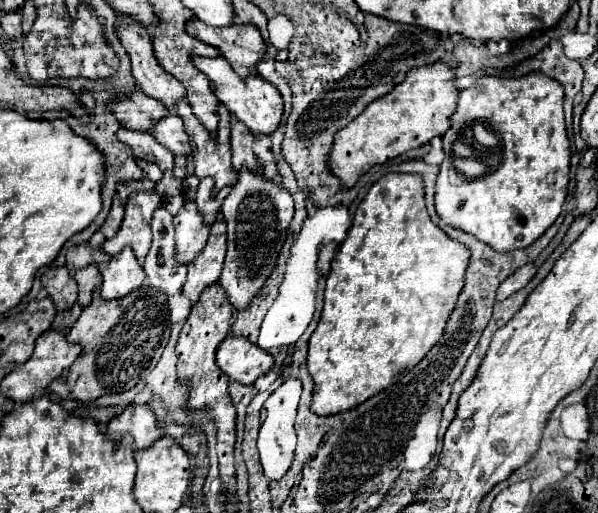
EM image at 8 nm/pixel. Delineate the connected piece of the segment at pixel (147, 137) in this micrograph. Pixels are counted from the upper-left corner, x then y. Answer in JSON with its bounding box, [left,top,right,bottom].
[118,128,174,172]

